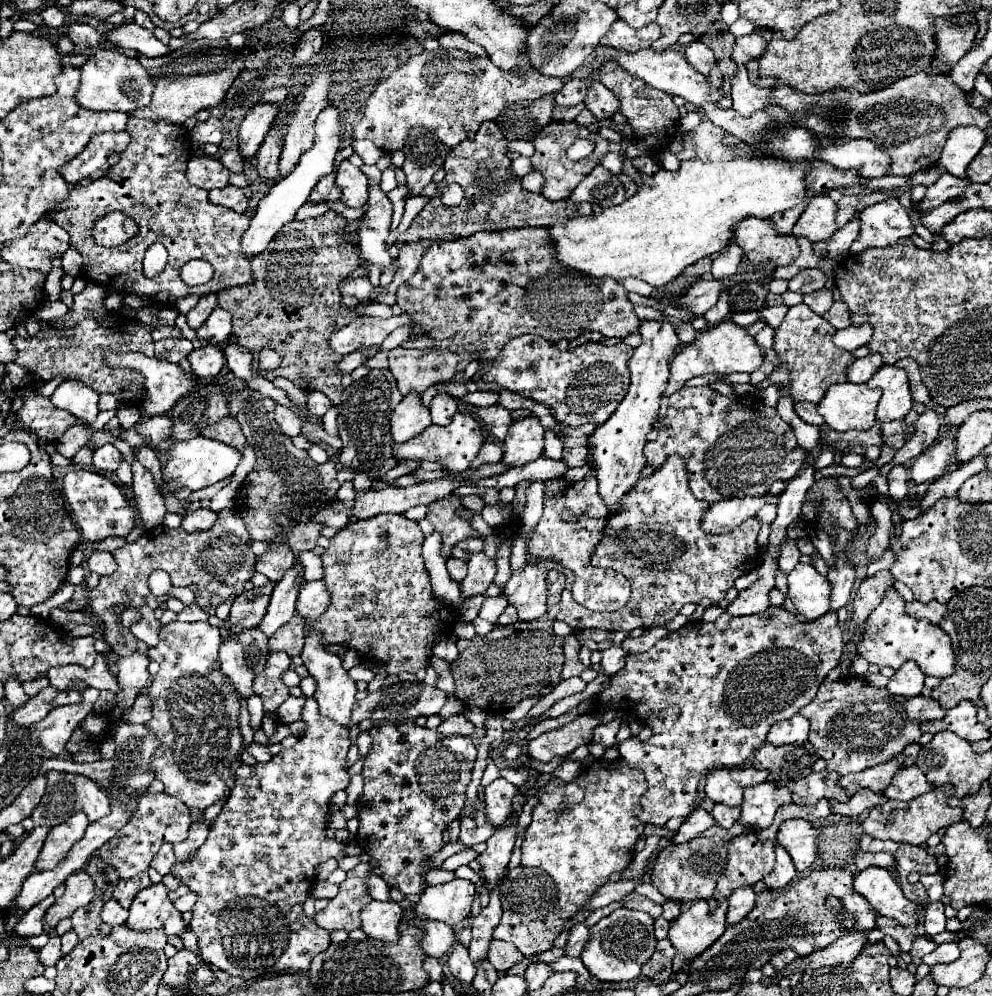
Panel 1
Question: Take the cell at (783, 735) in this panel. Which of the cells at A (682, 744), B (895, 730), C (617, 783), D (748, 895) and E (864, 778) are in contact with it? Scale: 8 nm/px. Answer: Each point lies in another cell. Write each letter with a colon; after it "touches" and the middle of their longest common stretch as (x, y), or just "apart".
A: touches (777, 721)
B: touches (809, 724)
C: apart
D: apart
E: apart

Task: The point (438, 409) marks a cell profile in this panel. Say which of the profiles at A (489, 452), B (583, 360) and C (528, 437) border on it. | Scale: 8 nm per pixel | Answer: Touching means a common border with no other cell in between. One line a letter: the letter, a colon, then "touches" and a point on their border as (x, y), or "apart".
A: apart
B: apart
C: apart

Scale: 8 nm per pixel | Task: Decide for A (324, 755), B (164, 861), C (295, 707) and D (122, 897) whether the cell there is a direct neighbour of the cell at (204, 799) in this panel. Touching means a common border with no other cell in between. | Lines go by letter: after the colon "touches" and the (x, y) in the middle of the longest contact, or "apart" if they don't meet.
A: touches (234, 784)
B: apart
C: apart
D: apart

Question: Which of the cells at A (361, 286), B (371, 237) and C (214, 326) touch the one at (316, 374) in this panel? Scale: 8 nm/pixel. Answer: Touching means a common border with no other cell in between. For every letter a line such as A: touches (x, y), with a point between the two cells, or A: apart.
A: touches (339, 285)
B: touches (359, 253)
C: touches (230, 315)

